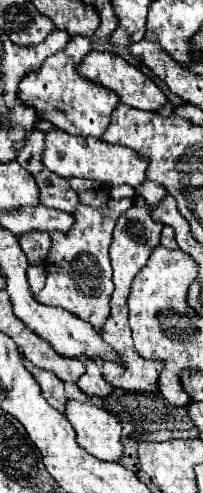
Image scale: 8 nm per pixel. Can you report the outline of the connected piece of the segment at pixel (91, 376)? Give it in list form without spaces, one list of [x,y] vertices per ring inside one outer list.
[[[84,359],[86,363],[86,373],[78,379],[78,389],[82,393],[86,393],[88,397],[98,397],[104,399],[108,391],[114,391],[114,387],[110,383],[106,383],[104,375],[102,375],[102,363],[92,363],[92,359]]]

